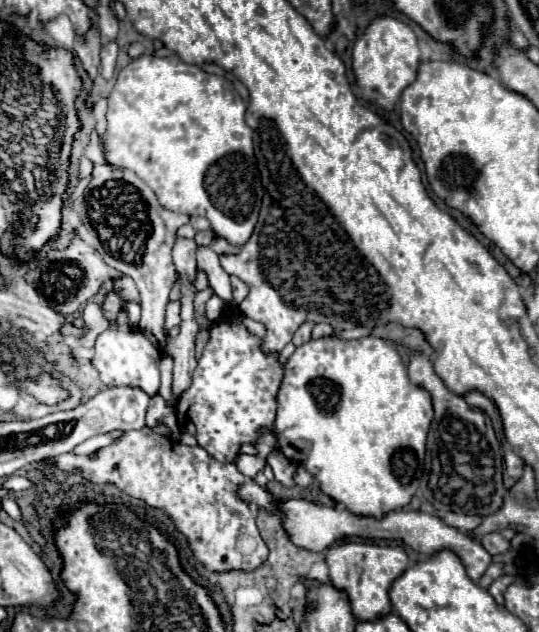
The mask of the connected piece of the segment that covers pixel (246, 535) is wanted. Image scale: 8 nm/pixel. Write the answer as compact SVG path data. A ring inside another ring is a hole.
M145 428L131 430L119 442L97 450L95 460L89 456L61 454L43 460L39 470L47 468L79 472L91 484L113 484L121 492L143 500L147 506L163 510L187 538L195 560L209 572L251 572L269 556L269 548L255 524L257 514L253 506L237 498L237 486L245 482L245 476L233 464L217 462L201 446L185 446Z

